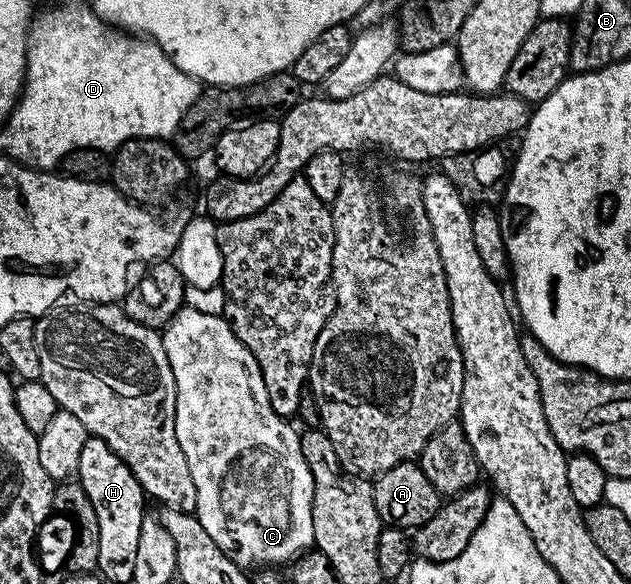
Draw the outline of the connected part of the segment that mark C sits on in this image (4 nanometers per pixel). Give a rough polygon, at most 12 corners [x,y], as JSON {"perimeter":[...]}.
{"perimeter":[[185,306],[161,334],[207,536],[313,546],[313,477],[255,356]]}

